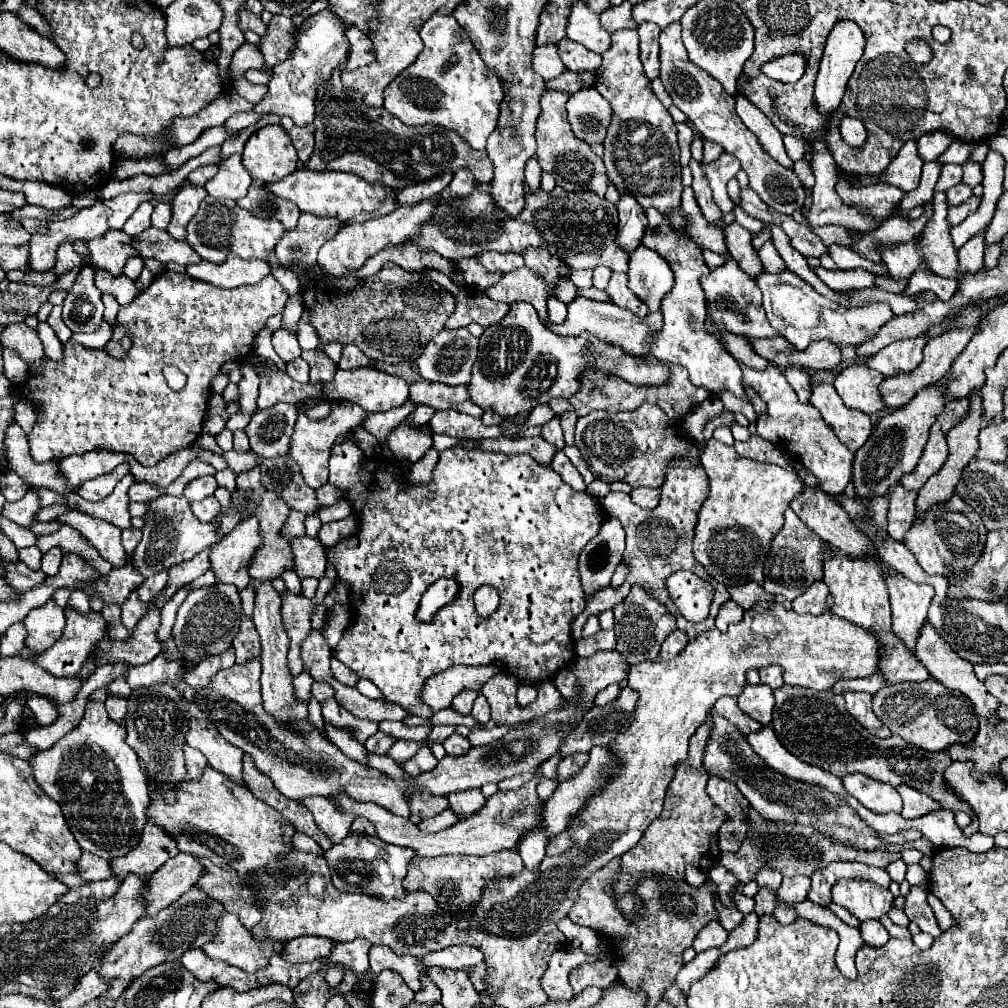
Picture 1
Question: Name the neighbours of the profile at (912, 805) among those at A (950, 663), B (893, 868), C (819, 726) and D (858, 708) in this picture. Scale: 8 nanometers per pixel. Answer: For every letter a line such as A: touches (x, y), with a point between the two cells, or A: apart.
A: apart
B: apart
C: touches (922, 792)
D: apart

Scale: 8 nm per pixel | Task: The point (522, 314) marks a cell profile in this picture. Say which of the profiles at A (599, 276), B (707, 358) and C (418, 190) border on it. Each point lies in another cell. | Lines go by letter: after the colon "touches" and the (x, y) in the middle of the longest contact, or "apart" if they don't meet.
A: apart
B: touches (659, 360)
C: apart

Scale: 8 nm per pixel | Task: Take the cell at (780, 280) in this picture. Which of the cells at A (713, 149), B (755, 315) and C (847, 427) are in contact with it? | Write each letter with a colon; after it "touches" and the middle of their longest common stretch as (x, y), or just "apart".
A: apart
B: touches (765, 309)
C: apart

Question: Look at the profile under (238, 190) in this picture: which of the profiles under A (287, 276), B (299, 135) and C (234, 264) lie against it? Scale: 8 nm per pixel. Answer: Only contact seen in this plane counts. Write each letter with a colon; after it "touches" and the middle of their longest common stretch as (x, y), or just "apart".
A: apart
B: apart
C: apart

